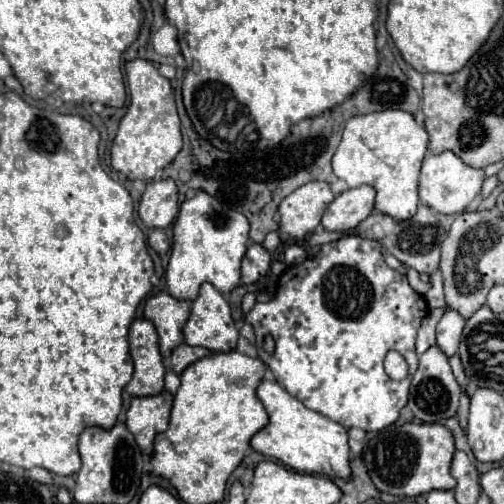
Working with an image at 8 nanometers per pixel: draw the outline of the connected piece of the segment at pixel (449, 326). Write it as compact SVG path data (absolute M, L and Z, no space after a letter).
M446 309L446 313L442 315L442 319L436 327L436 343L448 357L458 351L458 343L462 337L464 323L466 321L462 319L462 315L458 315L458 311Z

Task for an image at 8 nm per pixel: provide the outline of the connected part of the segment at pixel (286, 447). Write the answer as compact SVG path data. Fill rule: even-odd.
M262 381L256 395L262 401L270 421L264 429L260 429L250 439L250 447L254 451L268 455L268 457L276 457L280 463L300 473L318 473L326 477L348 477L350 475L350 467L348 467L350 449L348 449L346 427L304 407L302 401L292 397L276 381Z

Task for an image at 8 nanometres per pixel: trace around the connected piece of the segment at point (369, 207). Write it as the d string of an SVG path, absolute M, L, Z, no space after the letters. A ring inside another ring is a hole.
M360 185L340 193L326 209L322 227L328 231L344 231L360 225L374 211L376 191L370 185Z

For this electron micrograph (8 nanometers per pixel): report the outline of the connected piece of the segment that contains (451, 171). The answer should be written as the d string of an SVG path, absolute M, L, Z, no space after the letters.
M444 151L440 155L430 153L430 155L426 155L426 159L422 163L418 197L422 203L432 207L436 213L454 215L454 213L462 213L478 197L478 193L482 189L482 181L484 181L484 171L468 167L452 151Z

